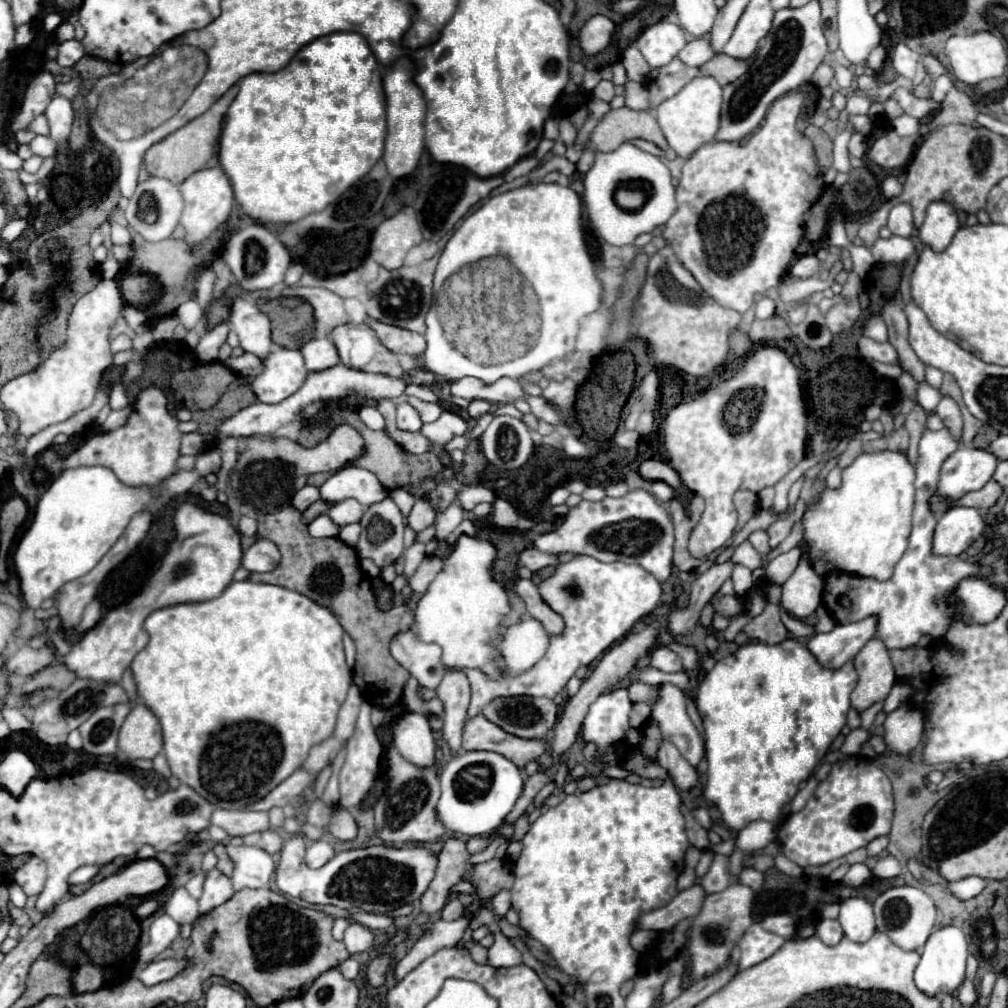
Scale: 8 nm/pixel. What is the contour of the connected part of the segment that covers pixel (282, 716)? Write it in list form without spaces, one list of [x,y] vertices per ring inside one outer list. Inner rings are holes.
[[[249,580],[231,582],[229,588],[225,588],[225,592],[213,600],[155,610],[145,620],[145,630],[149,632],[149,644],[133,658],[131,670],[137,684],[137,694],[153,710],[163,726],[163,752],[171,768],[171,777],[177,777],[177,786],[173,789],[185,784],[215,804],[215,810],[243,810],[253,806],[257,800],[263,800],[269,790],[273,790],[277,784],[281,784],[281,780],[289,778],[297,768],[301,768],[313,744],[321,744],[321,740],[331,736],[337,722],[337,712],[345,702],[347,690],[351,686],[351,670],[345,664],[343,628],[339,620],[327,608],[321,608],[321,604],[309,600],[307,596],[271,584],[255,584]]]

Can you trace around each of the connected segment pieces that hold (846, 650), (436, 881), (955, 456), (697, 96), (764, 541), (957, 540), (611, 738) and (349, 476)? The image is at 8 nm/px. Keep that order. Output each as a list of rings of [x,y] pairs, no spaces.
[[[865,618],[853,624],[837,624],[827,634],[809,638],[807,648],[823,668],[841,668],[855,658],[855,654],[875,636],[877,618]]]
[[[449,838],[445,840],[445,846],[439,854],[437,872],[427,888],[427,892],[421,896],[421,910],[437,910],[437,898],[449,898],[449,888],[461,880],[463,872],[469,868],[465,862],[469,856],[465,842]]]
[[[959,442],[959,448],[945,460],[941,468],[941,480],[939,480],[937,492],[947,498],[959,498],[961,494],[967,494],[971,490],[981,490],[993,478],[997,464],[999,464],[999,458],[993,456],[991,450],[981,450],[973,446],[973,442],[968,446],[962,446]]]
[[[697,76],[683,86],[673,98],[655,108],[657,122],[669,142],[669,148],[679,158],[689,158],[701,144],[711,142],[721,124],[721,86],[711,76]]]
[[[759,530],[759,532],[753,532],[749,536],[749,542],[751,544],[757,544],[757,548],[761,548],[761,556],[767,558],[771,554],[771,546],[769,546],[769,534],[765,530]]]
[[[949,508],[939,516],[933,536],[935,556],[959,556],[985,530],[983,516],[975,508]]]
[[[615,688],[601,694],[591,704],[583,722],[585,742],[595,742],[601,748],[611,742],[621,742],[625,730],[629,730],[629,712],[631,700],[627,696],[627,688]]]
[[[345,466],[339,472],[335,472],[321,488],[321,498],[329,504],[341,502],[347,498],[359,500],[363,506],[371,506],[379,500],[383,500],[389,492],[381,486],[375,474],[369,470],[357,468],[357,466]]]

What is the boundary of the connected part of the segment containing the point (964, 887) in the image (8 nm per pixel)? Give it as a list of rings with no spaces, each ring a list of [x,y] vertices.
[[[969,876],[969,878],[961,878],[961,880],[955,880],[955,882],[947,882],[947,888],[949,892],[959,898],[959,900],[969,900],[969,898],[975,898],[977,894],[983,892],[985,888],[985,880],[983,878],[977,878],[977,876]]]

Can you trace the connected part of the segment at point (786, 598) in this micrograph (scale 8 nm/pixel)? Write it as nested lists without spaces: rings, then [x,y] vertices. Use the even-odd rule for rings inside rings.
[[[809,546],[803,548],[803,558],[799,560],[799,566],[789,576],[789,580],[781,586],[781,606],[795,618],[805,620],[815,614],[815,610],[821,606],[821,594],[823,594],[823,580],[815,574],[813,566],[809,564]]]

